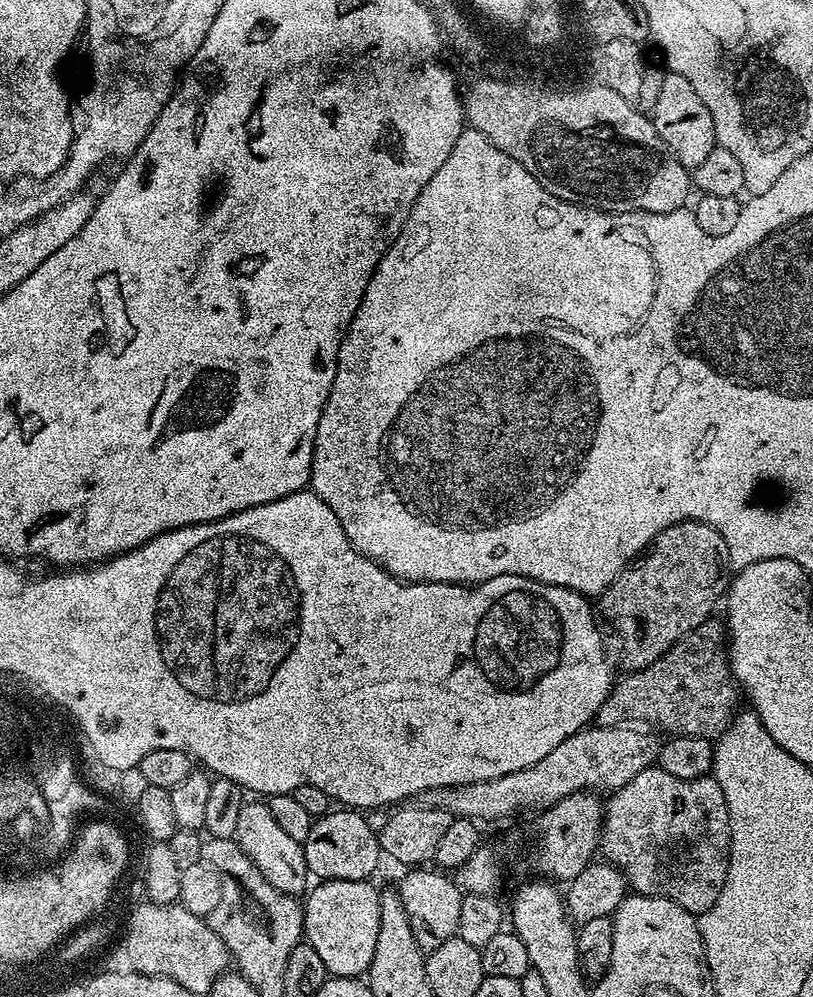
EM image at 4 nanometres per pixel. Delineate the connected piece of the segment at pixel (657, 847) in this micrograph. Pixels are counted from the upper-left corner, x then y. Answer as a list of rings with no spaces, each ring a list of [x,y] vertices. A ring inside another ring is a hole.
[[[658,766],[642,770],[626,786],[615,789],[606,800],[602,812],[602,831],[598,852],[612,867],[620,869],[633,893],[641,896],[661,896],[673,900],[693,914],[702,914],[718,902],[728,873],[728,847],[732,841],[730,818],[722,786],[711,775],[697,780],[674,778]]]

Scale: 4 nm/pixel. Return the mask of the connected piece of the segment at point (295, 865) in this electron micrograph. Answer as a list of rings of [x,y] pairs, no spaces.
[[[241,803],[238,830],[234,839],[237,846],[246,854],[249,862],[260,872],[264,881],[281,896],[296,898],[301,895],[300,891],[303,893],[309,887],[310,873],[304,861],[304,846],[294,842],[294,838],[289,838],[278,827],[278,822],[274,822],[274,816],[270,814],[267,803]]]

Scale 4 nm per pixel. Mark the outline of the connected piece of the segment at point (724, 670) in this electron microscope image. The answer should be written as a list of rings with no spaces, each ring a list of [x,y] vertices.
[[[717,618],[708,619],[703,626],[691,632],[688,636],[683,636],[666,654],[662,654],[662,658],[658,658],[650,666],[643,668],[641,672],[634,672],[625,675],[624,681],[617,683],[612,689],[612,693],[606,698],[606,702],[602,702],[602,706],[596,712],[595,723],[601,728],[619,728],[621,726],[647,726],[652,730],[659,730],[664,734],[672,736],[697,736],[703,740],[715,741],[717,736],[720,736],[728,728],[728,723],[732,721],[736,704],[736,696],[738,700],[738,688],[732,679],[732,670],[728,667],[728,650],[726,647],[726,624],[723,619]]]

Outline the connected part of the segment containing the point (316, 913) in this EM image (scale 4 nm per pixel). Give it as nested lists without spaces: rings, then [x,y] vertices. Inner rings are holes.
[[[320,880],[317,885],[307,893],[308,901],[305,899],[302,904],[306,943],[322,958],[329,977],[363,977],[378,943],[380,888],[372,880]]]

